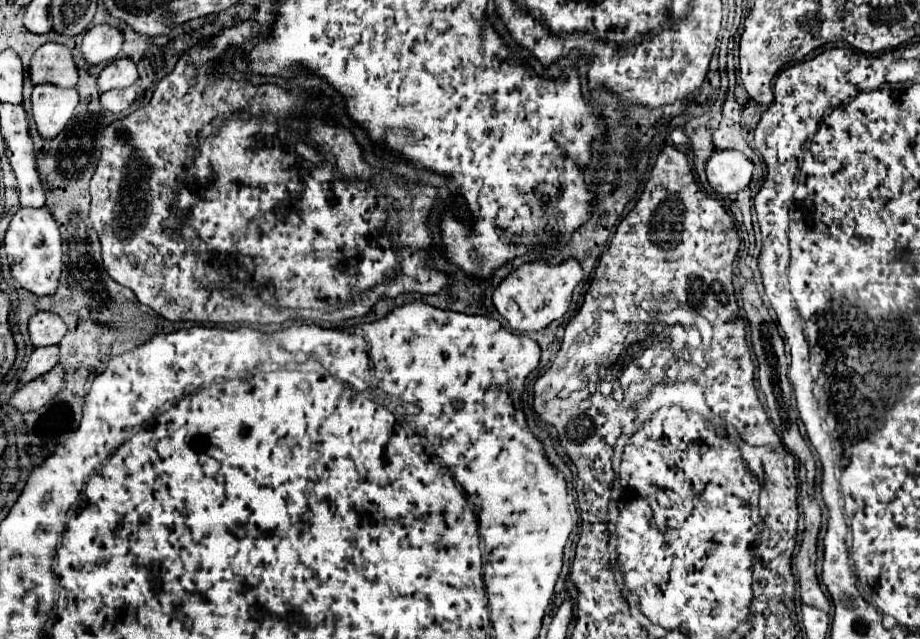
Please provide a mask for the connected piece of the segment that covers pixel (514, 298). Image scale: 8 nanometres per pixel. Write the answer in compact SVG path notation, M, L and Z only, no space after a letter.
M542 260L524 264L512 274L508 274L502 284L496 288L492 300L496 310L508 320L514 332L542 330L550 322L562 318L570 306L572 292L582 280L582 268L576 260L566 260L564 264L544 264Z

